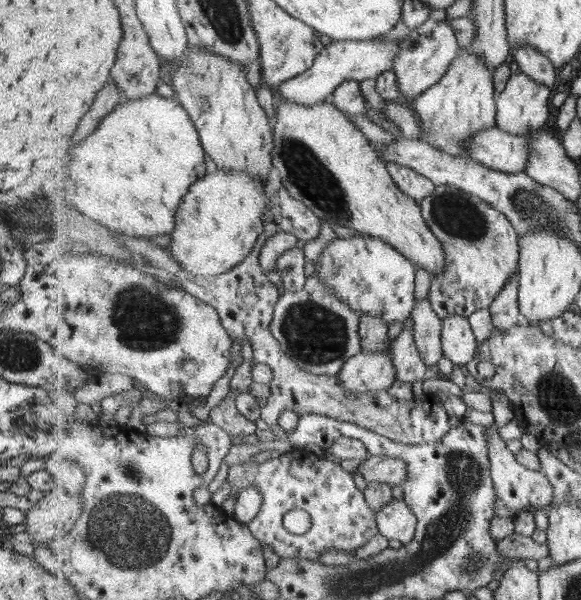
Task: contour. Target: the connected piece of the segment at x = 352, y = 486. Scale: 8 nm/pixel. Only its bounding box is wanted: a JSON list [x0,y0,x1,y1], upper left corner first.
[226,448,380,562]

